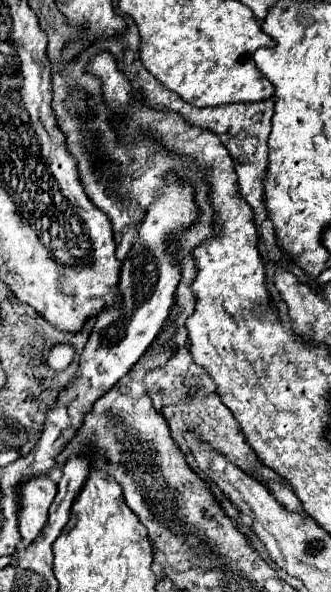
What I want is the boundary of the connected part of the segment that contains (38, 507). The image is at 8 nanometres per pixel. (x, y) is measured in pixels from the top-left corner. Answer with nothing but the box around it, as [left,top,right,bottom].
[18,475,56,545]

